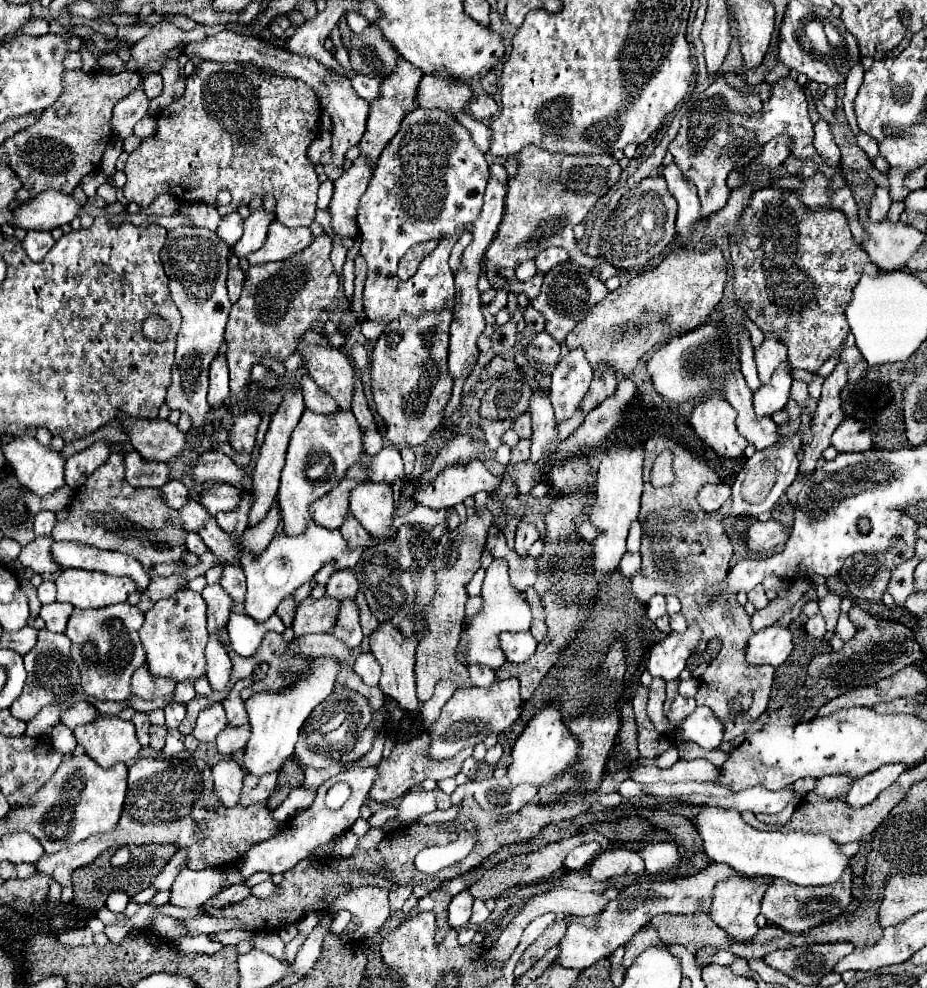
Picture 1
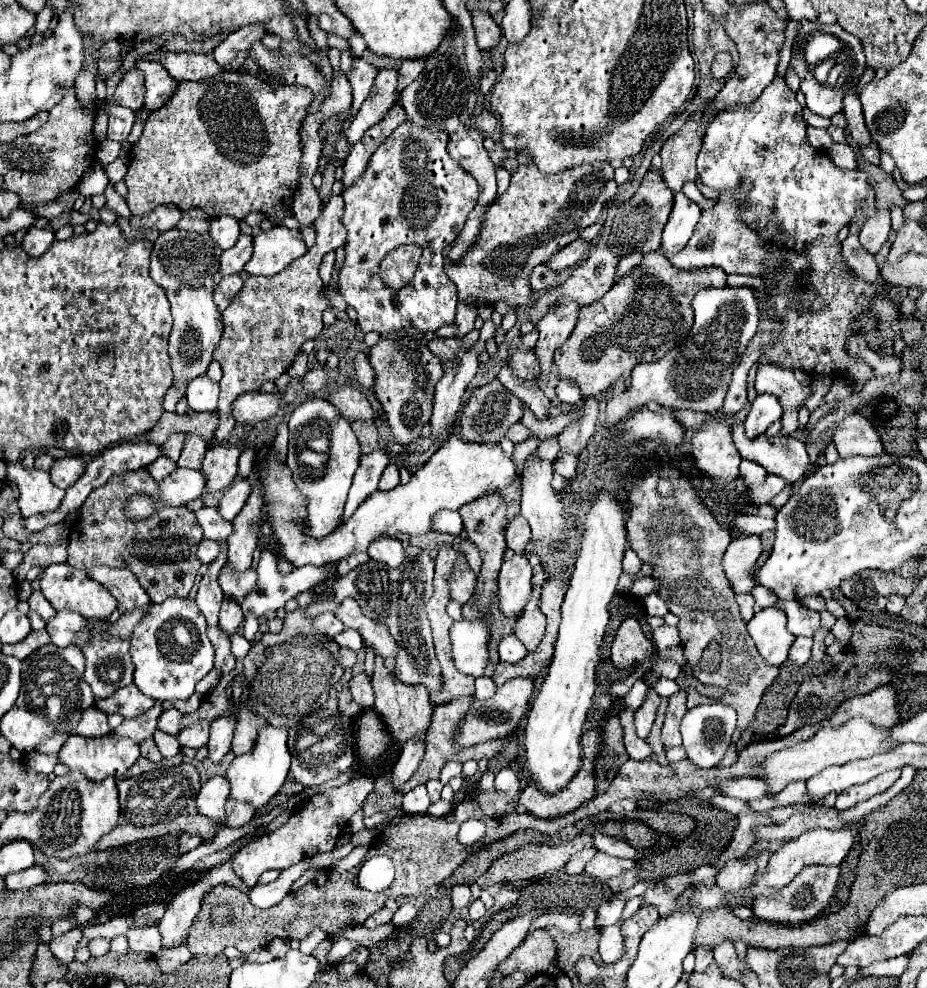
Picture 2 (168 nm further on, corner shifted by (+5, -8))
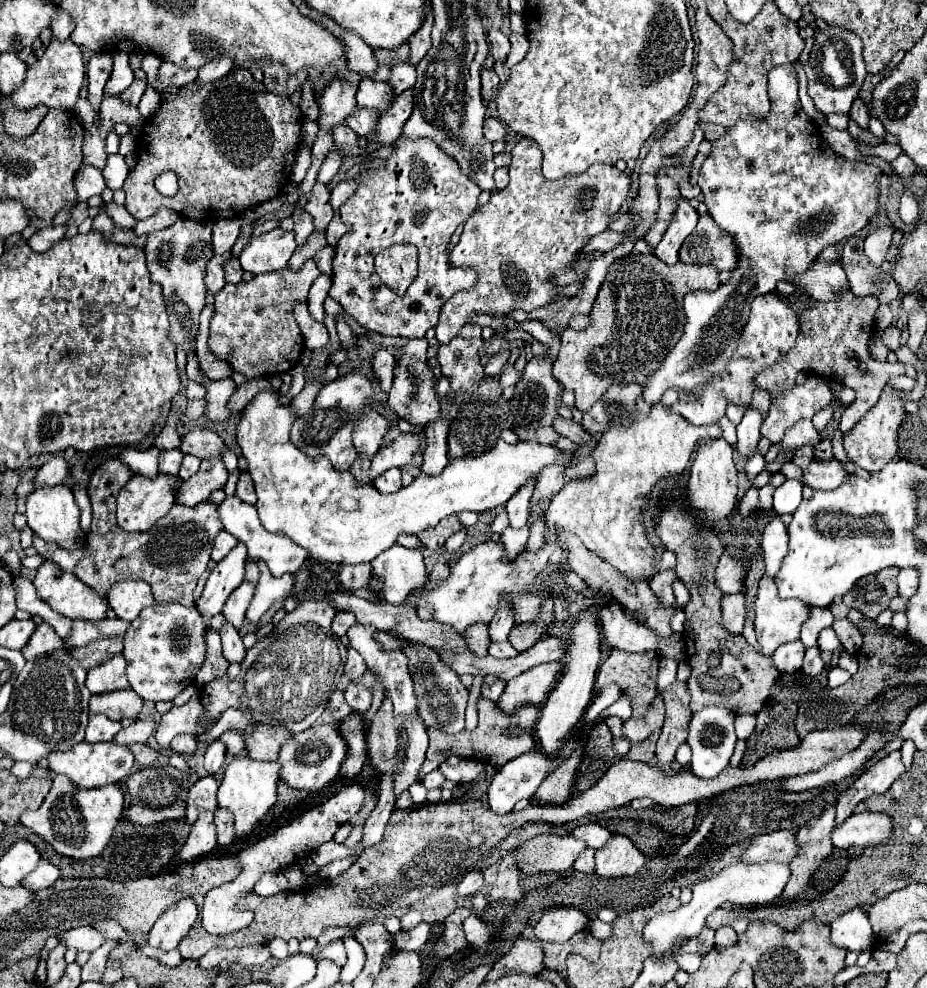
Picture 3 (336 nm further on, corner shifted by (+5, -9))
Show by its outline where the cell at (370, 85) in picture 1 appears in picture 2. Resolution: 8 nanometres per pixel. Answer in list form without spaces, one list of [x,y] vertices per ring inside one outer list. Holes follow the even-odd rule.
[[[396,70],[378,72],[368,98],[362,102],[362,108],[358,110],[350,126],[344,130],[344,138],[348,146],[354,146],[364,136],[364,132],[372,124],[378,124],[386,116],[386,112],[392,108],[396,100],[396,76],[398,76]]]

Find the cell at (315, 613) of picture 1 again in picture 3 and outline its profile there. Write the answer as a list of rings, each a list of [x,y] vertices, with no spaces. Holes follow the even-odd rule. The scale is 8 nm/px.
[[[336,613],[334,621],[332,621],[332,631],[334,631],[338,637],[342,637],[342,635],[346,635],[346,631],[348,631],[354,623],[356,623],[356,617],[354,617],[352,613]]]

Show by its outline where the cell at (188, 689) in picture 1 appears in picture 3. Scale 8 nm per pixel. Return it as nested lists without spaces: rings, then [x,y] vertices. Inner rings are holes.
[[[152,719],[134,721],[130,727],[120,729],[120,733],[114,737],[118,745],[130,745],[130,743],[146,743],[146,739],[154,733],[156,723]]]

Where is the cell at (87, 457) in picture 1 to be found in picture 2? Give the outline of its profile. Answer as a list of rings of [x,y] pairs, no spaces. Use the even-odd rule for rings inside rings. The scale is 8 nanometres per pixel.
[[[68,456],[68,458],[62,458],[62,460],[56,460],[52,470],[50,470],[50,476],[52,476],[52,482],[58,486],[58,488],[68,488],[72,484],[76,484],[76,480],[84,474],[84,468],[86,468],[86,462],[80,458],[80,456]]]

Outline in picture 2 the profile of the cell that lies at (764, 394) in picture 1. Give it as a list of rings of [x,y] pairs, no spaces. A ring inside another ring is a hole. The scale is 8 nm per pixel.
[[[758,394],[756,400],[750,406],[750,412],[744,420],[746,426],[746,436],[748,438],[756,438],[762,432],[766,432],[766,428],[782,418],[782,406],[776,400],[776,396],[772,394]]]

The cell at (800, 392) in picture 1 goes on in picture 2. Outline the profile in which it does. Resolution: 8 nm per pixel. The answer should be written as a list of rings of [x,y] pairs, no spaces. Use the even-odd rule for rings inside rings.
[[[794,408],[794,410],[784,412],[784,416],[782,416],[782,434],[790,436],[796,430],[798,430],[798,410]]]

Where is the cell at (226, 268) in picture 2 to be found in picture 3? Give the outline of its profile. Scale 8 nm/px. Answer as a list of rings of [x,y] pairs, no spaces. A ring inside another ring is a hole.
[[[232,253],[228,255],[220,255],[220,257],[212,257],[208,261],[208,267],[206,267],[206,277],[204,277],[204,283],[206,283],[206,291],[216,295],[222,287],[224,287],[224,263],[226,259],[230,257]]]

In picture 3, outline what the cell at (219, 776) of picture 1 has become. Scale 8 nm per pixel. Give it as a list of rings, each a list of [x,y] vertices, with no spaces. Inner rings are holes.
[[[212,811],[200,813],[200,817],[196,819],[196,823],[190,829],[186,843],[182,845],[180,853],[176,855],[178,861],[190,861],[204,853],[210,853],[216,847],[216,827],[214,827],[212,819],[214,819]]]

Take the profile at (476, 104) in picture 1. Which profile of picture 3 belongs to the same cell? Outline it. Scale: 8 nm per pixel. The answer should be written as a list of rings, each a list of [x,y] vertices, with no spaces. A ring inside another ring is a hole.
[[[488,117],[488,119],[484,121],[484,137],[486,137],[490,143],[502,141],[504,135],[506,135],[506,129],[504,129],[502,121],[498,121],[496,117]]]

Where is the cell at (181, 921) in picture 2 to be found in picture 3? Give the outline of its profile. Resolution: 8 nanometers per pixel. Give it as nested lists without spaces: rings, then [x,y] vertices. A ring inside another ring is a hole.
[[[182,899],[174,907],[170,907],[150,929],[148,945],[160,951],[172,951],[178,947],[180,939],[192,927],[198,915],[198,907],[192,899]]]

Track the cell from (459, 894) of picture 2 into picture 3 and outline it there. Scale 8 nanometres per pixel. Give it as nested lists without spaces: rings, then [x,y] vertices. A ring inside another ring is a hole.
[[[474,869],[474,871],[470,871],[470,873],[462,879],[462,883],[458,885],[458,893],[460,893],[460,895],[478,893],[480,887],[482,887],[482,883],[484,883],[484,875],[482,875],[482,871],[480,871],[480,869]]]

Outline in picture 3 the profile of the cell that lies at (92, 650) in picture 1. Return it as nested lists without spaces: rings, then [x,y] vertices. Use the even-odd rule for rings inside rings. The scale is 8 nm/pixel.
[[[114,655],[100,667],[94,667],[88,671],[86,685],[92,693],[106,693],[116,689],[130,689],[126,679],[126,661],[124,655]]]

